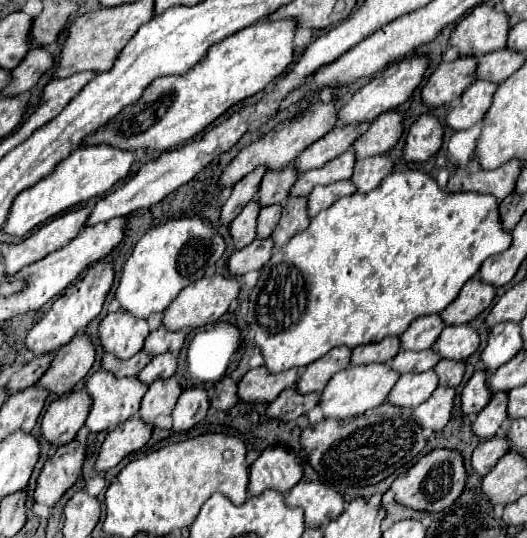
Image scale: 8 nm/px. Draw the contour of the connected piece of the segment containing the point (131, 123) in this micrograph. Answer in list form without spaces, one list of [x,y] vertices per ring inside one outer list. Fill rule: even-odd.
[[[261,20],[241,32],[211,46],[203,62],[179,76],[161,76],[151,82],[143,96],[127,106],[119,116],[99,128],[95,134],[83,140],[83,146],[115,146],[119,150],[169,150],[185,140],[197,136],[215,118],[227,112],[237,102],[261,92],[273,82],[293,60],[293,34],[295,24],[291,20]]]

